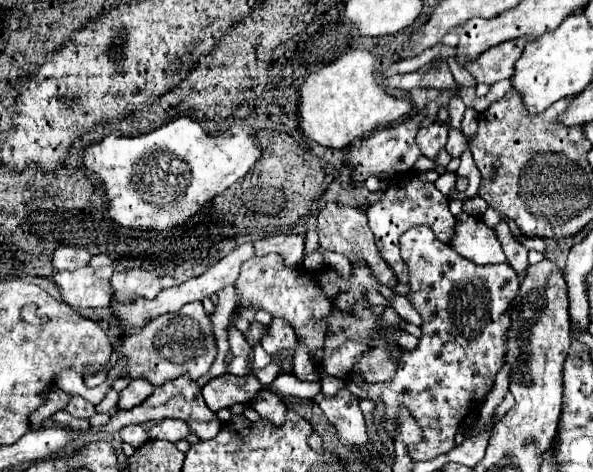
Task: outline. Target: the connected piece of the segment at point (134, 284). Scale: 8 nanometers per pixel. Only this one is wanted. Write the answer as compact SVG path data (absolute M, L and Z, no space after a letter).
M134 268L124 274L114 274L110 282L114 282L114 296L122 304L130 304L136 298L154 298L162 290L158 276Z

